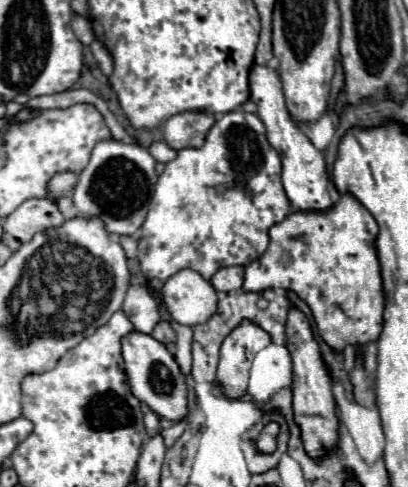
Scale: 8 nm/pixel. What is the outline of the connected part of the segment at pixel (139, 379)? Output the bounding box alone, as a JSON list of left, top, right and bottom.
[121,330,187,422]

